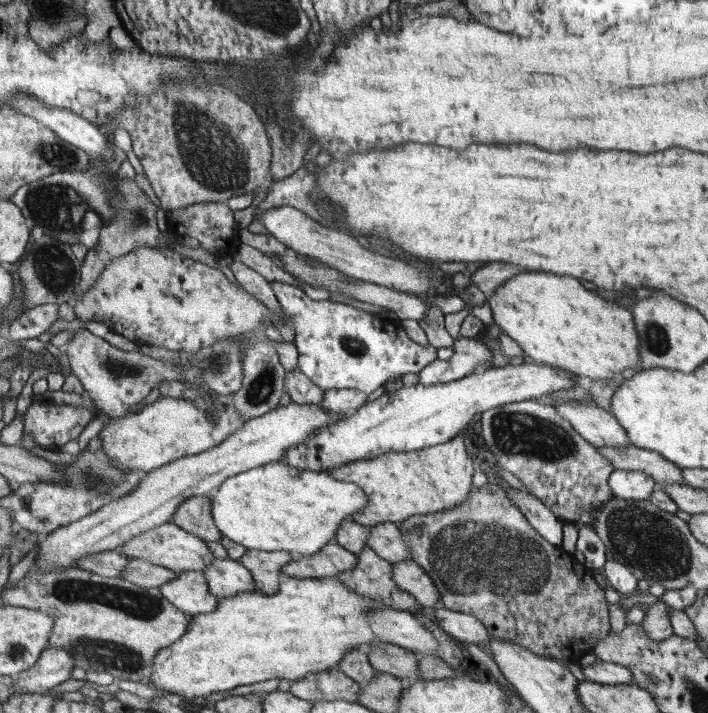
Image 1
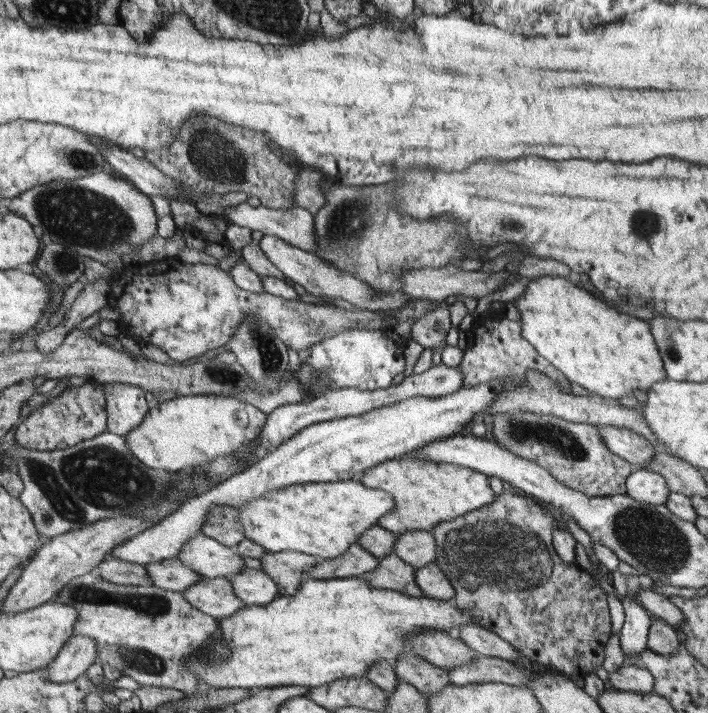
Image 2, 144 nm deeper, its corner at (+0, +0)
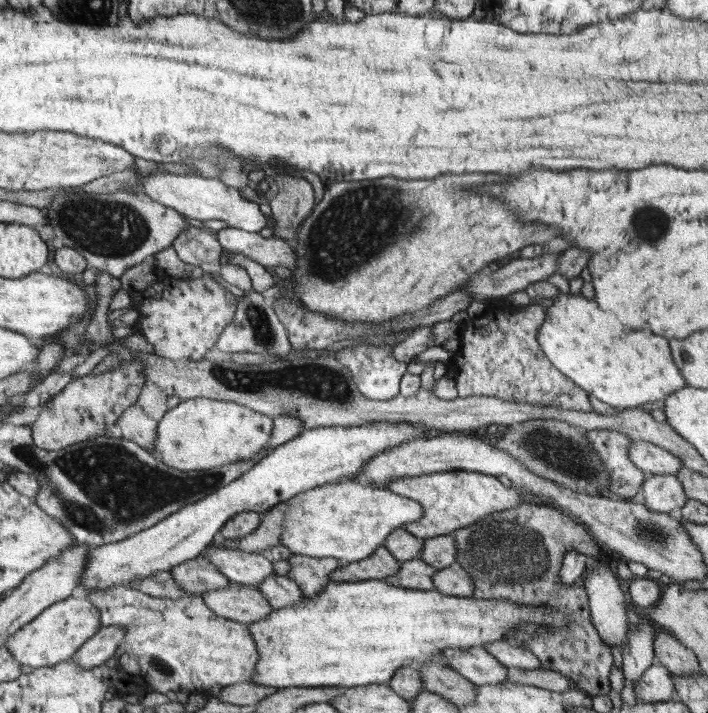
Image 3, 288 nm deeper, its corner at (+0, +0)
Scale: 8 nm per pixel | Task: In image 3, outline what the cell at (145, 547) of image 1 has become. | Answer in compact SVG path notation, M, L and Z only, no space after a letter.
M209 544L199 558L211 562L223 576L227 576L233 584L261 584L269 576L273 576L273 562L259 554L249 554L243 550L231 550L221 544Z

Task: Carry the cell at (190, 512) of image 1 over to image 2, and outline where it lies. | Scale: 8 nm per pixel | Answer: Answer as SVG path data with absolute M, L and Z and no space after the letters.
M217 506L211 512L207 512L205 522L201 526L201 534L207 538L213 538L215 542L221 542L223 546L237 546L243 538L243 530L237 524L237 508L223 508Z

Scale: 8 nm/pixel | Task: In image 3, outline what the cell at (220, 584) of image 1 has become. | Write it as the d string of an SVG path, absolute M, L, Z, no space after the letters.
M273 574L267 580L263 580L261 584L255 584L255 588L257 588L257 592L261 592L265 596L265 600L269 602L269 606L273 606L273 610L291 608L305 600L305 594L301 594L297 584L289 576Z

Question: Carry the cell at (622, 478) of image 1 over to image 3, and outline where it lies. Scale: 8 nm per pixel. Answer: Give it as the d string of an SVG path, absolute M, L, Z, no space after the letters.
M647 476L641 484L637 500L651 512L665 512L677 516L685 506L687 496L681 482L675 476Z

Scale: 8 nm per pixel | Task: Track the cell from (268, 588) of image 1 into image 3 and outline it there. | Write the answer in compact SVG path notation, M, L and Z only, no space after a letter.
M291 556L287 558L291 564L289 578L297 584L301 594L305 594L305 600L315 598L323 592L325 584L333 582L331 574L341 568L341 562L335 558L311 558L311 556Z

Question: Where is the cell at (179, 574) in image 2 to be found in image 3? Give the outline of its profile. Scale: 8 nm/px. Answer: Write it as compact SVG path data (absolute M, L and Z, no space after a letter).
M199 556L195 560L187 560L185 564L179 564L169 572L173 574L177 586L189 594L205 594L211 590L227 588L231 584L227 576L223 576L211 562Z

